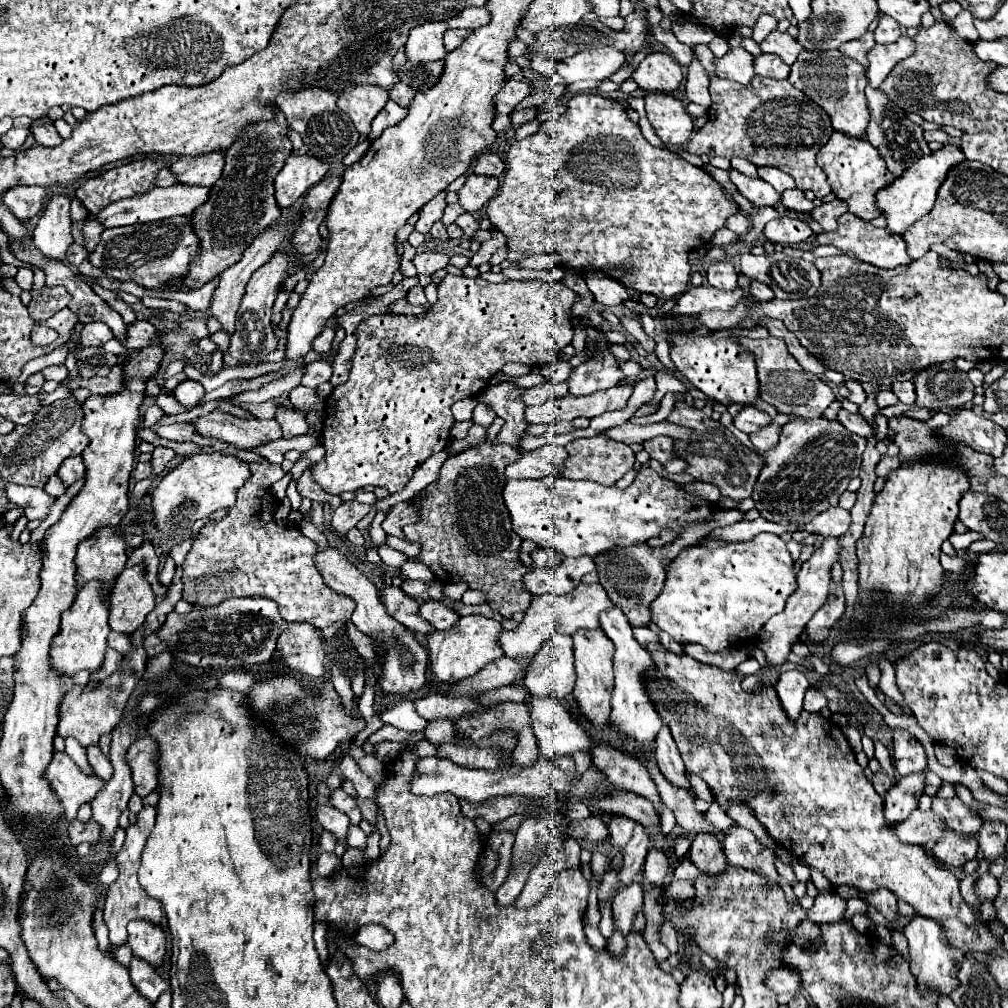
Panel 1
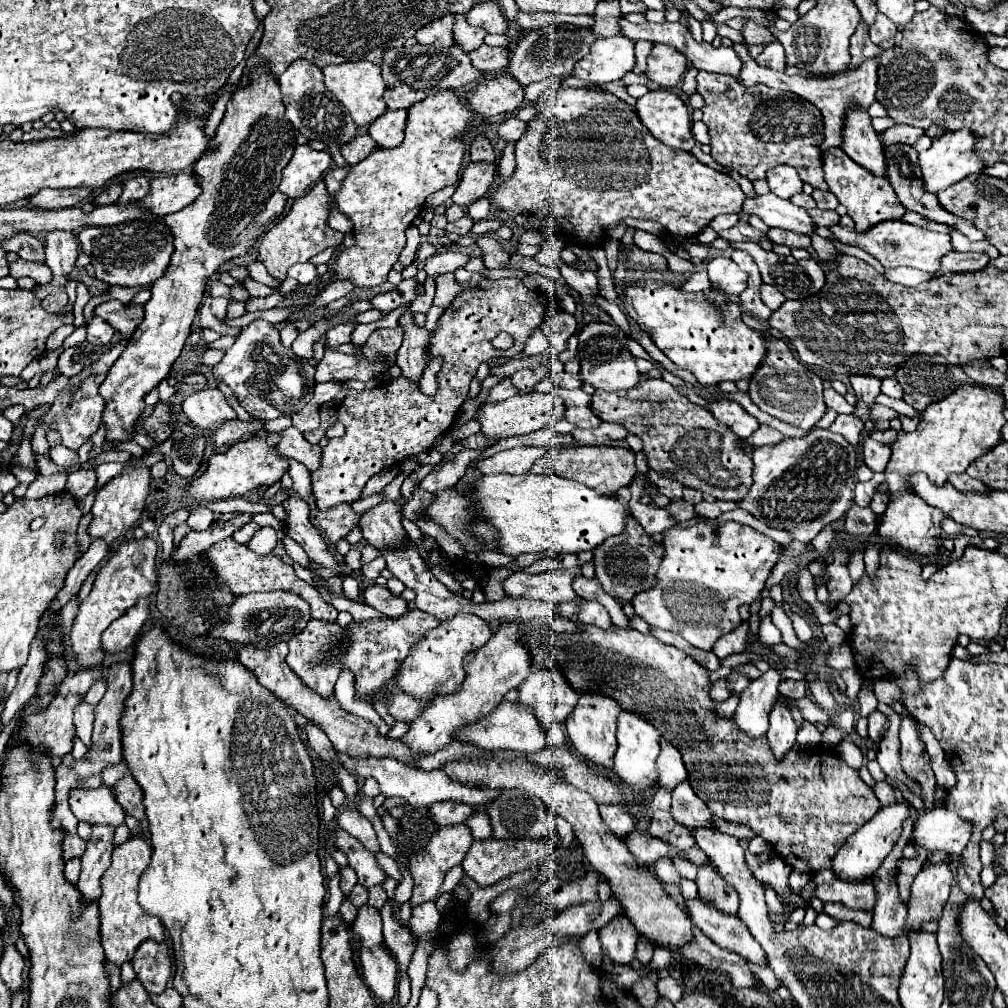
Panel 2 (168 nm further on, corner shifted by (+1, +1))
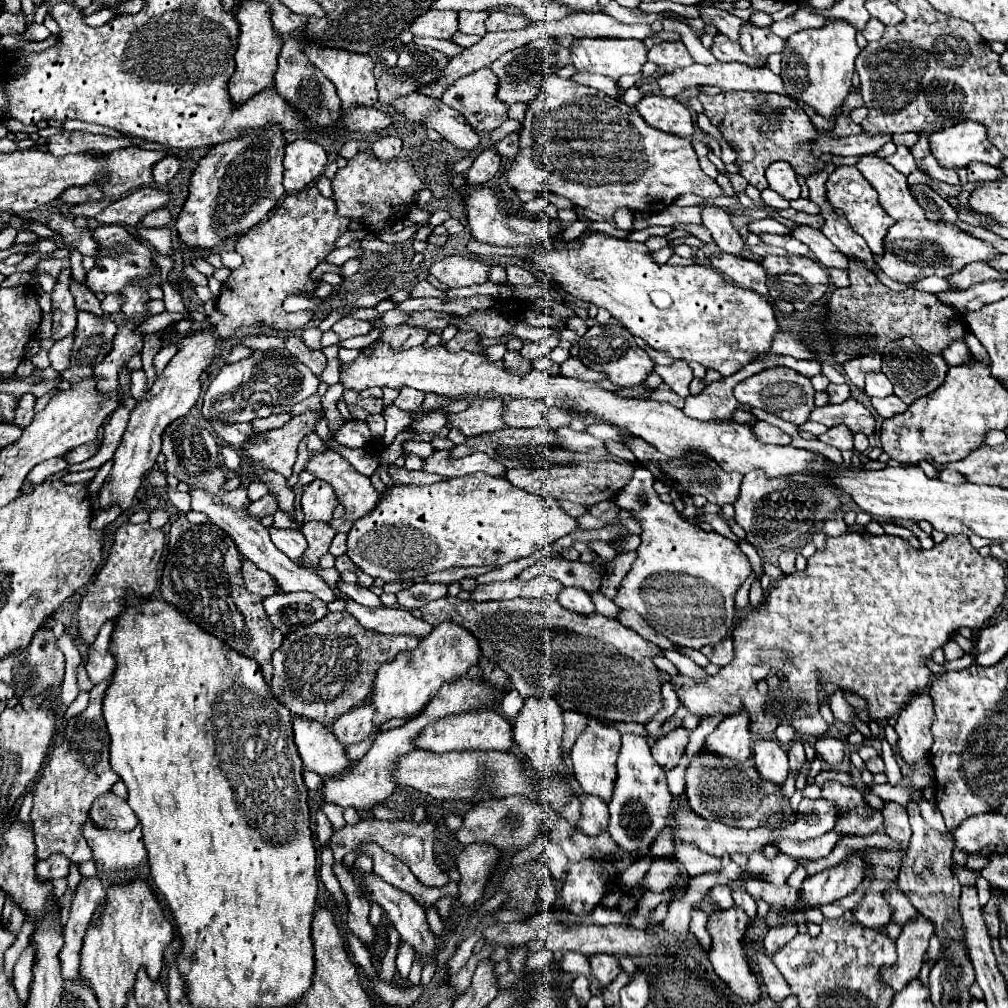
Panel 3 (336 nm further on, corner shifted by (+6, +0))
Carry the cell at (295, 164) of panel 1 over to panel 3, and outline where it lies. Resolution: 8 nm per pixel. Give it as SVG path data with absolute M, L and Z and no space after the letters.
M297 139L285 147L283 187L287 193L299 193L319 179L327 165L327 153L309 139Z

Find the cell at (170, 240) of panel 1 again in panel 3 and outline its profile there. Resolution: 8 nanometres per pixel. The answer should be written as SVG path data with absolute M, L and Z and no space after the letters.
M101 225L93 231L95 239L99 241L99 255L95 261L95 267L87 271L85 275L85 287L93 293L119 293L121 287L125 287L131 281L147 279L153 273L153 253L149 247L133 237L125 227L121 225Z

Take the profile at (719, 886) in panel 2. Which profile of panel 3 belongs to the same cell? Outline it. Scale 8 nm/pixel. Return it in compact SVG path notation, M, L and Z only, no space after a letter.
M733 907L733 909L729 909L729 911L721 911L721 913L711 915L711 921L709 921L707 929L709 929L711 937L713 937L713 949L711 949L711 953L709 953L709 961L711 961L711 965L713 965L713 969L715 969L715 973L719 975L719 979L721 979L739 999L743 999L745 1003L753 1005L753 1003L757 1003L759 997L761 997L761 987L759 987L759 981L757 981L757 977L755 977L755 973L753 973L753 969L751 969L747 957L745 957L743 945L741 945L749 923L751 923L749 915L747 915L743 909Z

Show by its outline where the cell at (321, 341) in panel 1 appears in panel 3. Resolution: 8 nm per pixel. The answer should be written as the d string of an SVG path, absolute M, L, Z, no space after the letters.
M345 317L341 321L337 321L333 325L333 331L341 337L341 339L349 339L349 337L357 337L357 335L367 335L373 329L371 323L361 321L361 319L353 319L353 317Z

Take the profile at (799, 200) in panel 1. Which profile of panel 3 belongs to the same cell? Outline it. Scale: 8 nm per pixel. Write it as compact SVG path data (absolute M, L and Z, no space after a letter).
M797 199L797 201L791 201L791 207L797 209L797 211L805 211L809 215L819 215L821 209L811 201L811 199Z

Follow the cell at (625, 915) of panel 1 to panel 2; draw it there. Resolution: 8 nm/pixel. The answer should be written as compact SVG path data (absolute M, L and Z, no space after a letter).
M618 914L616 918L610 920L600 930L600 940L602 940L602 950L608 954L608 958L614 964L630 964L636 952L636 942L640 934L636 928L632 928L632 922L628 916Z

